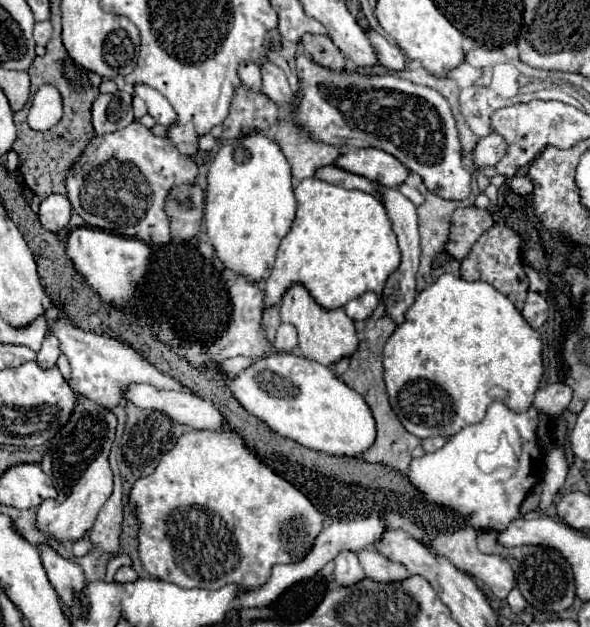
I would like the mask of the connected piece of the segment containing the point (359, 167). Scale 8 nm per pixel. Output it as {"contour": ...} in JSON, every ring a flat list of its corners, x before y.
{"contour":[[351,149,337,157,335,167,355,175,363,175,391,189,399,187,409,175,409,171,393,155,381,149]]}

